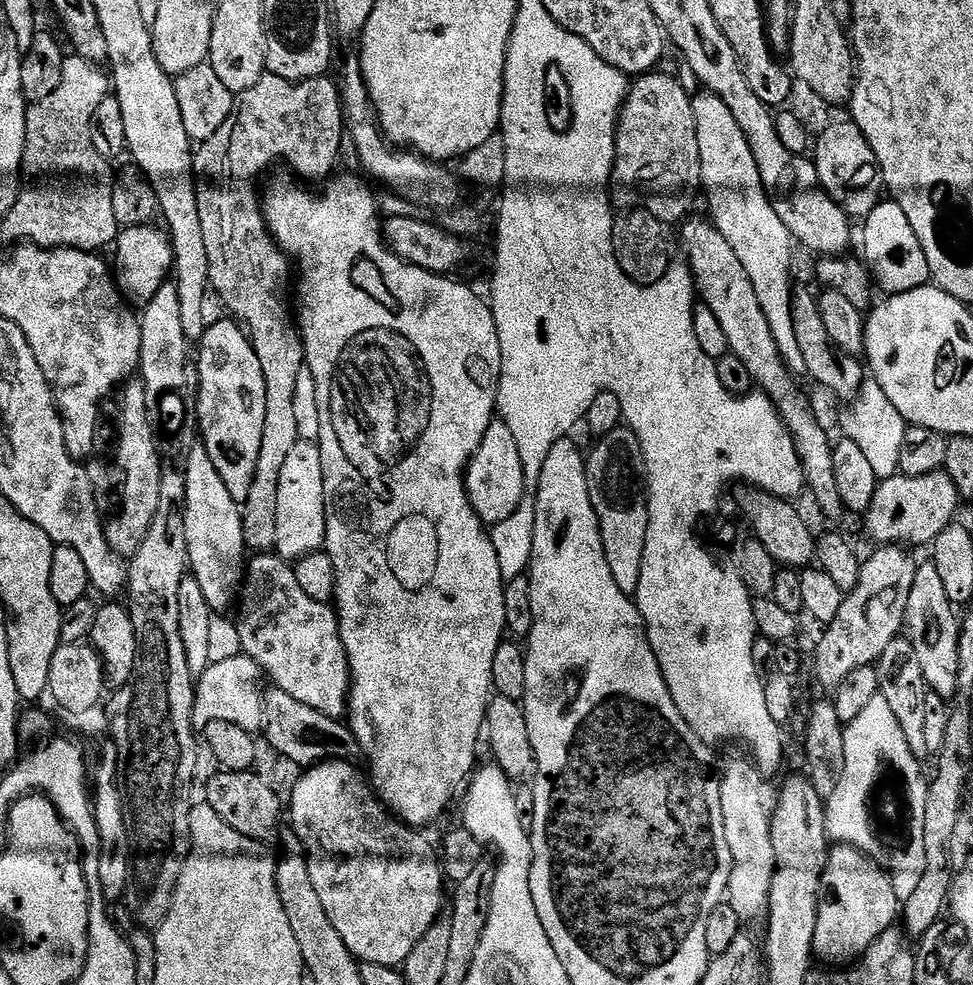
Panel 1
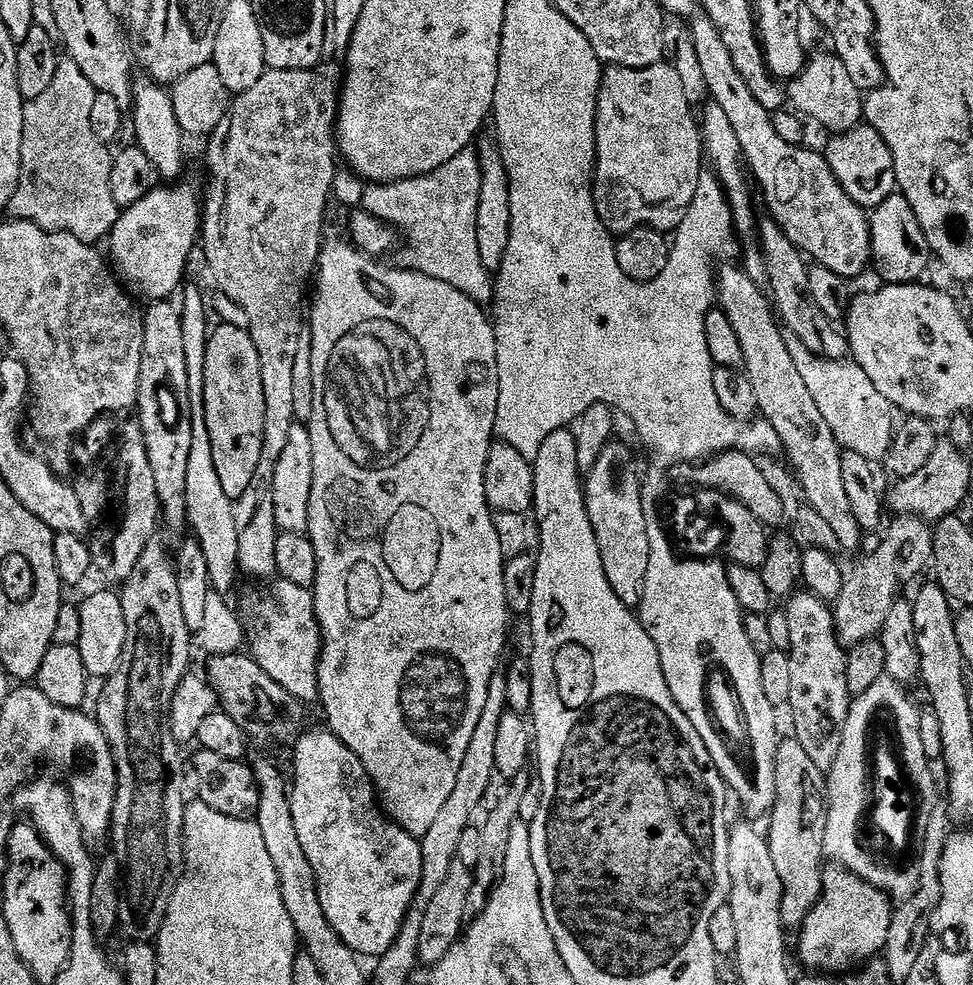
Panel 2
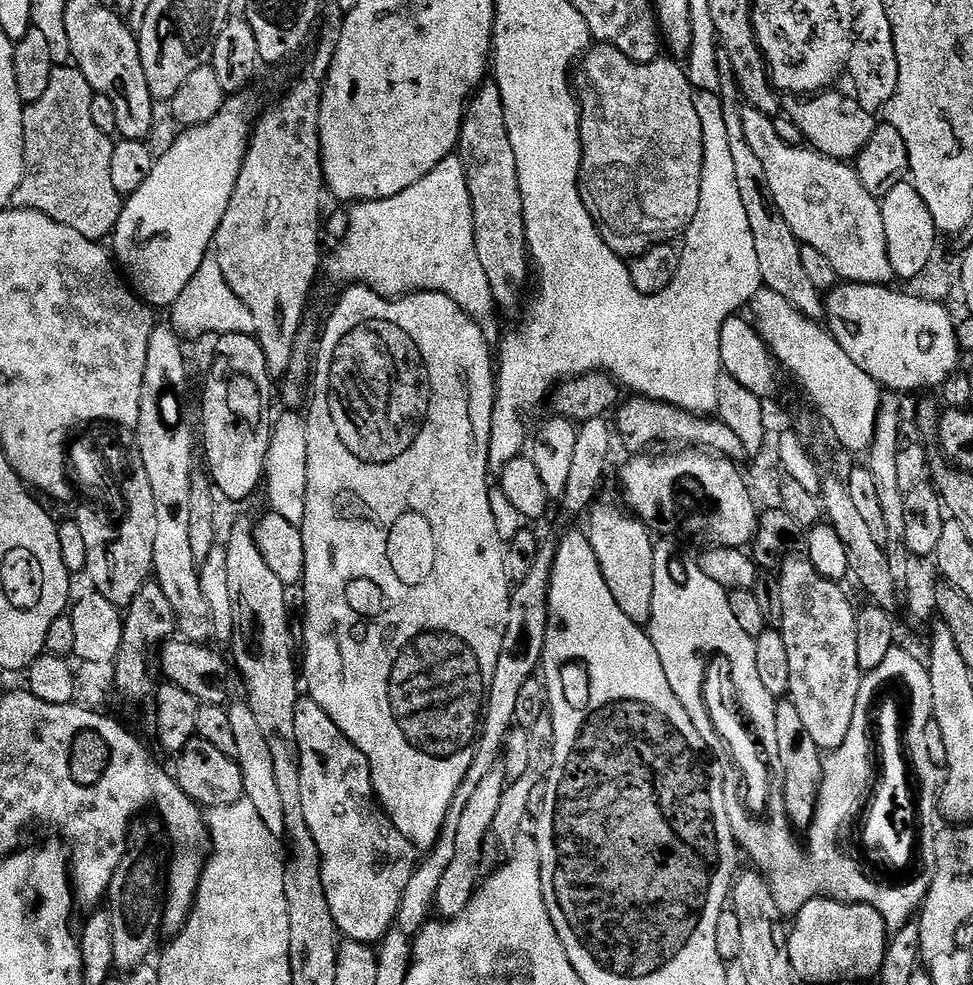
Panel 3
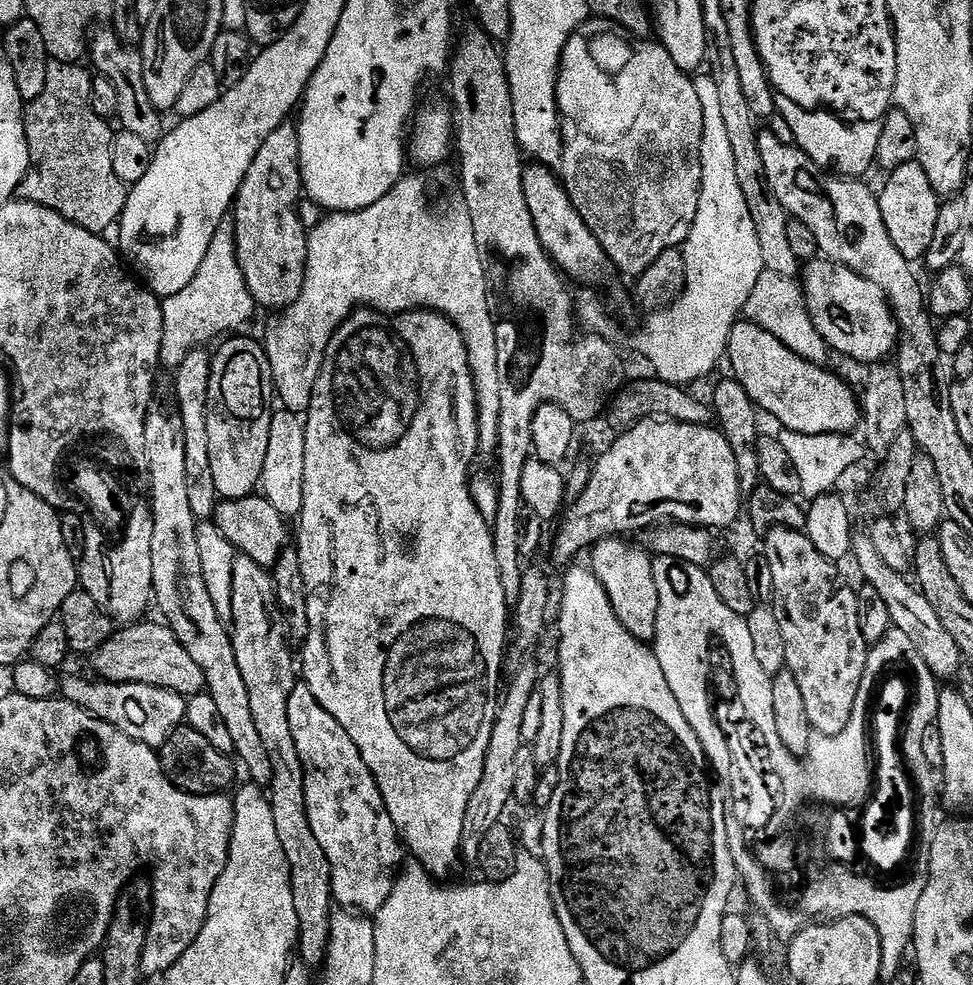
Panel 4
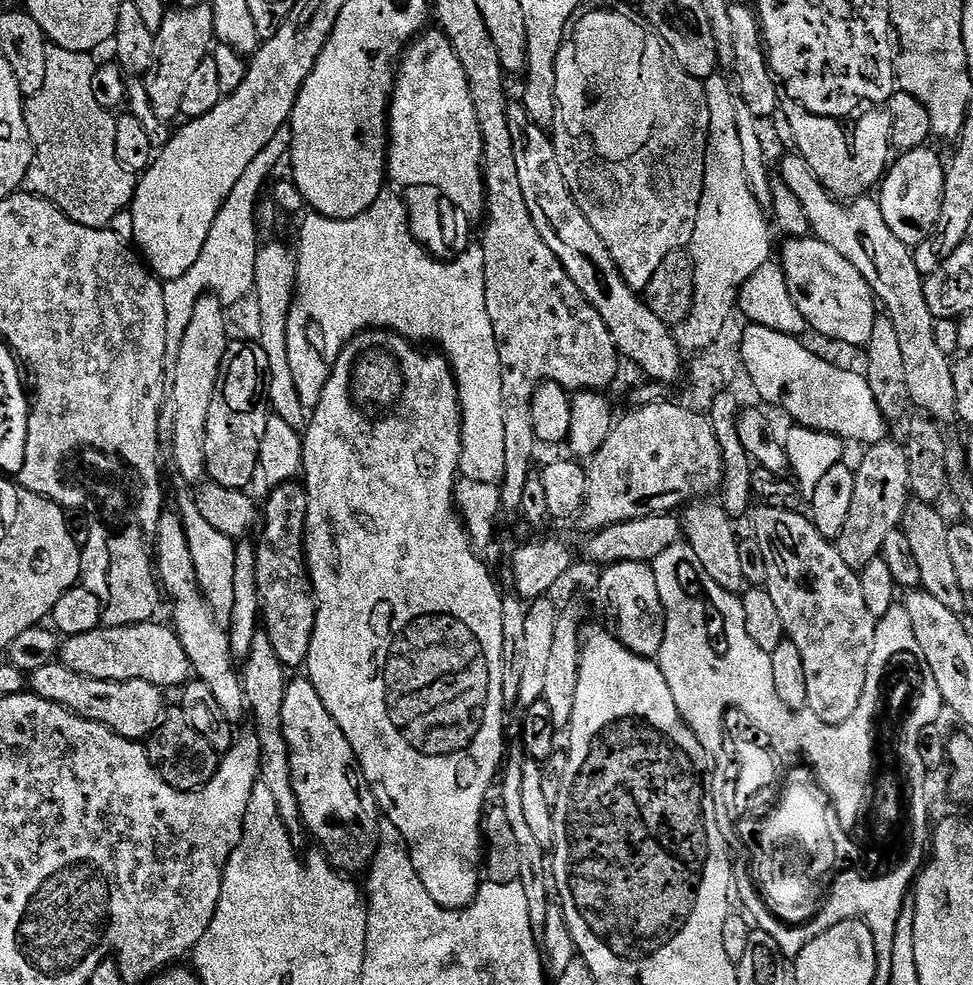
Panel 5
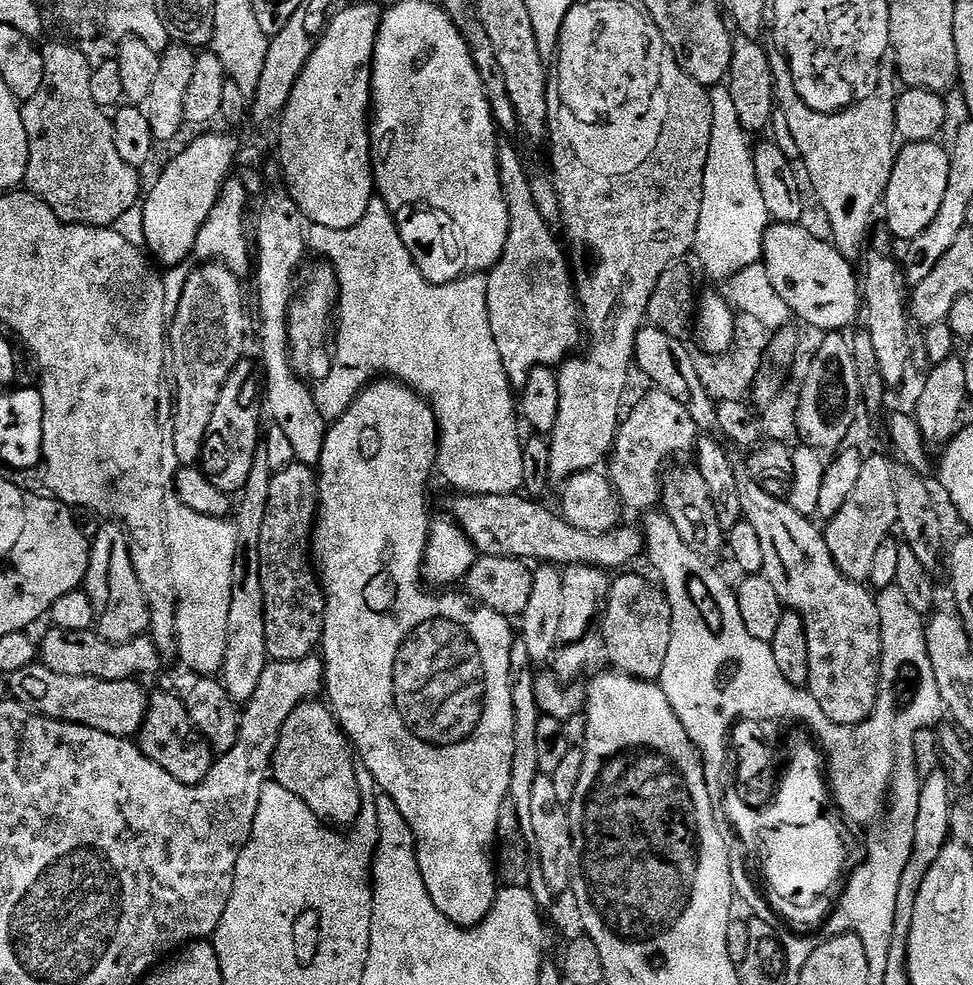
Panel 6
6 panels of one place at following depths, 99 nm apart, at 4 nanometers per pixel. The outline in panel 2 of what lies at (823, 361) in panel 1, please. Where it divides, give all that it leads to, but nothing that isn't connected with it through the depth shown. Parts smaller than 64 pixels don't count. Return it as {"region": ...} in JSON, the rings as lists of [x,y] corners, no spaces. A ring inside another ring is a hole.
{"region":[[[771,218],[765,220],[765,224],[763,221],[758,228],[758,239],[760,238],[758,244],[764,255],[768,271],[767,287],[777,317],[782,321],[783,327],[791,335],[796,336],[798,342],[802,342],[802,346],[806,346],[806,350],[825,356],[828,360],[845,359],[850,352],[847,335],[841,329],[840,332],[836,329],[839,328],[837,321],[826,318],[826,314],[822,314],[818,302],[814,302],[810,294],[809,261],[796,244],[790,242],[790,238],[780,229],[780,225],[775,220]]]}

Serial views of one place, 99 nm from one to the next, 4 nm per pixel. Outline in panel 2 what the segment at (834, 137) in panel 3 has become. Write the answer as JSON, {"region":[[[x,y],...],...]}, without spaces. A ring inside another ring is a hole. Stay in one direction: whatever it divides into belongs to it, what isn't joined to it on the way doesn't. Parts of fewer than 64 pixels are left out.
{"region":[[[816,52],[813,56],[811,53],[807,57],[804,69],[801,70],[799,76],[787,81],[786,96],[791,107],[801,117],[807,118],[809,121],[811,121],[810,119],[817,120],[822,127],[829,128],[829,133],[839,134],[858,127],[864,120],[866,96],[854,75],[853,69],[851,67],[848,69],[835,56],[837,53],[832,52]]]}

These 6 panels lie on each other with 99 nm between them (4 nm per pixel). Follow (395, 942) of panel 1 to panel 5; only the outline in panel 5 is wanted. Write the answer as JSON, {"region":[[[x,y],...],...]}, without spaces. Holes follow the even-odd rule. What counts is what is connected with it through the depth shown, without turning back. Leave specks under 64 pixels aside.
{"region":[[[307,678],[289,679],[288,689],[282,698],[282,730],[286,734],[286,746],[290,750],[292,785],[305,829],[309,833],[312,831],[320,839],[319,847],[327,853],[339,871],[345,874],[363,873],[376,857],[382,813],[350,742],[346,742],[346,734],[342,734],[342,726],[334,722],[330,710],[326,710],[322,703],[322,698],[318,698],[318,690],[314,690]]]}

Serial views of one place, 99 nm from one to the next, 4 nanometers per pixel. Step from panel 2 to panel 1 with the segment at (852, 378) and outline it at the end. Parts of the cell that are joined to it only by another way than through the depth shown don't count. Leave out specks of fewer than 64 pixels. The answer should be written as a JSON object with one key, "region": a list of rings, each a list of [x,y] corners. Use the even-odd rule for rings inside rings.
{"region":[[[865,379],[863,386],[860,387],[860,393],[847,408],[843,435],[862,449],[862,454],[869,460],[877,481],[889,480],[897,475],[900,472],[902,442],[906,438],[909,425],[905,424],[902,414],[898,414],[898,409],[890,403],[890,398],[886,398],[882,386],[878,386],[876,380]]]}

